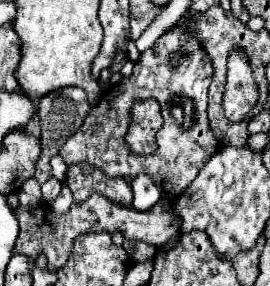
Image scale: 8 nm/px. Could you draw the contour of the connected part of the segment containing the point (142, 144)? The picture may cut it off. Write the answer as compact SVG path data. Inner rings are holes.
M135 100L131 108L131 124L125 142L139 156L153 156L157 152L155 132L163 126L163 116L157 100Z

